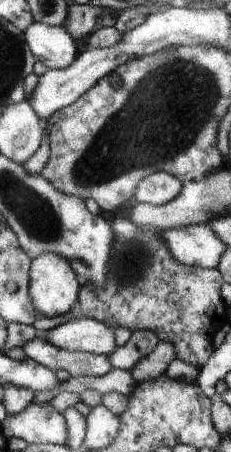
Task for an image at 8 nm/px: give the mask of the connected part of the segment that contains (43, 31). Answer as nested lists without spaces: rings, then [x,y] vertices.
[[[33,22],[25,28],[25,42],[31,50],[31,54],[49,68],[53,70],[63,70],[67,68],[73,60],[79,56],[79,48],[73,44],[73,38],[67,34],[67,30],[61,28],[51,28],[43,26],[39,22]]]

